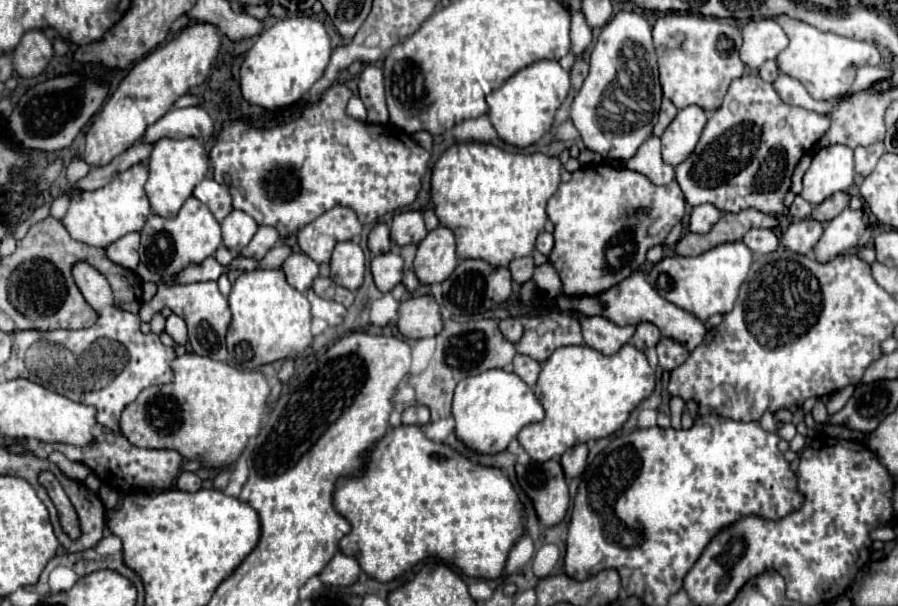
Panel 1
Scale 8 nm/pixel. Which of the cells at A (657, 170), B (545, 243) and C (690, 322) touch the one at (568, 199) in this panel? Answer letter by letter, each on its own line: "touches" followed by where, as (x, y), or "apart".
A: touches (647, 177)
B: touches (553, 244)
C: touches (603, 291)

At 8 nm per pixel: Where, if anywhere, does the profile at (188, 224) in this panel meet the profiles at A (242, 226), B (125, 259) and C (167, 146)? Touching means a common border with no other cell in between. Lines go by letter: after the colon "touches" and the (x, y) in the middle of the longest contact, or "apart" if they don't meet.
A: touches (221, 233)
B: touches (139, 247)
C: touches (175, 215)

